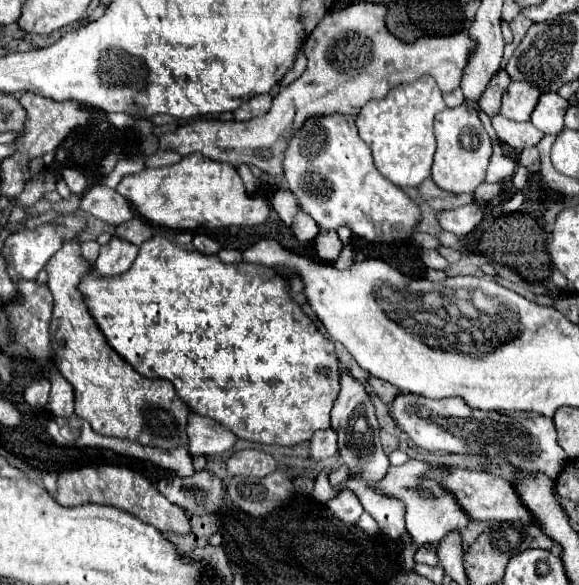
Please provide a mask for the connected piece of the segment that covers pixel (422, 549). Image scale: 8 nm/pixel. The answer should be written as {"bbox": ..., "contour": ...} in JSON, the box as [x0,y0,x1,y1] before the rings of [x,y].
{"bbox":[414,544,438,566],"contour":[[[428,544],[428,546],[418,546],[418,550],[414,552],[414,562],[424,562],[430,566],[438,564],[438,556],[436,556],[436,544]]]}

